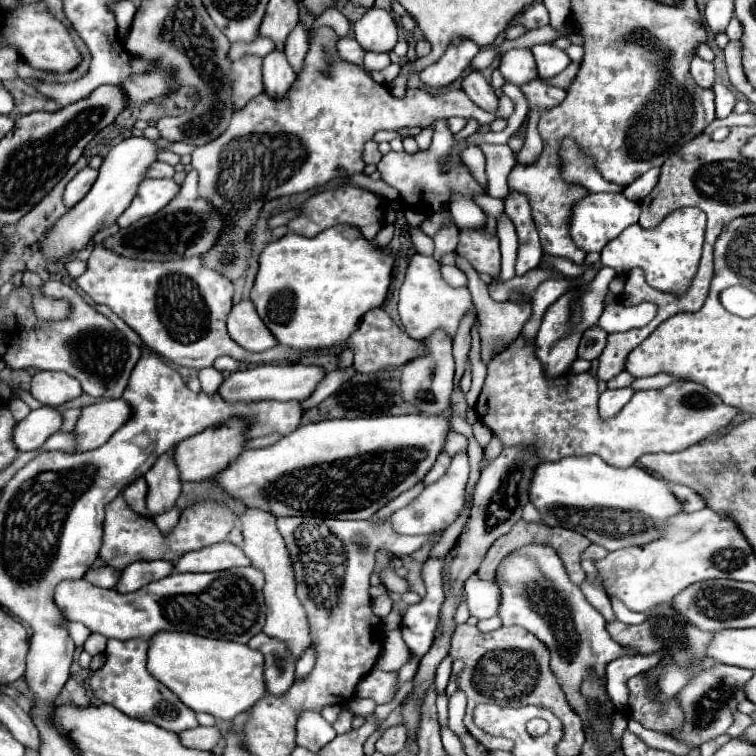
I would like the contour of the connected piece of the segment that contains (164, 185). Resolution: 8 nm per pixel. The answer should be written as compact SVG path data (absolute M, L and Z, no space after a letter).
M144 179L132 205L116 219L118 227L128 227L140 217L158 213L176 197L178 191L180 185L176 185L174 179Z

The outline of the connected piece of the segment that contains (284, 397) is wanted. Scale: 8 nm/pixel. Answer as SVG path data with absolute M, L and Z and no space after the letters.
M266 363L266 365L256 365L250 369L232 373L228 379L222 381L222 385L218 387L218 393L228 403L252 403L252 401L272 401L272 399L276 399L276 401L288 401L288 399L304 401L316 389L316 385L322 381L324 375L326 375L324 369L312 367L312 365Z

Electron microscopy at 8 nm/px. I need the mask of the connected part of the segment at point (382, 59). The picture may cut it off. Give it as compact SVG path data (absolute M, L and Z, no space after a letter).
M366 53L364 63L370 71L380 71L390 65L390 55L388 53Z

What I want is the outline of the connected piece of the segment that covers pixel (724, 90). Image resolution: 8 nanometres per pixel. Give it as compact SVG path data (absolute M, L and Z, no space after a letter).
M718 83L712 89L716 93L716 117L724 119L724 117L728 117L732 113L732 109L736 105L736 97L734 97L734 93L726 85Z

